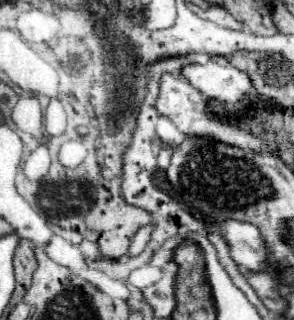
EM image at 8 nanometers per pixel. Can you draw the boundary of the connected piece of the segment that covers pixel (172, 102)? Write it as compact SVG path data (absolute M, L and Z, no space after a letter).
M164 73L160 77L160 95L156 99L156 111L162 117L170 119L180 129L180 133L184 133L184 135L196 135L196 137L202 137L202 139L220 141L220 143L228 143L228 145L242 147L242 149L254 149L254 151L266 149L264 141L260 141L258 137L246 133L246 131L240 131L234 125L226 125L220 119L216 119L214 115L210 115L206 111L206 97L182 77L174 77L170 73Z

